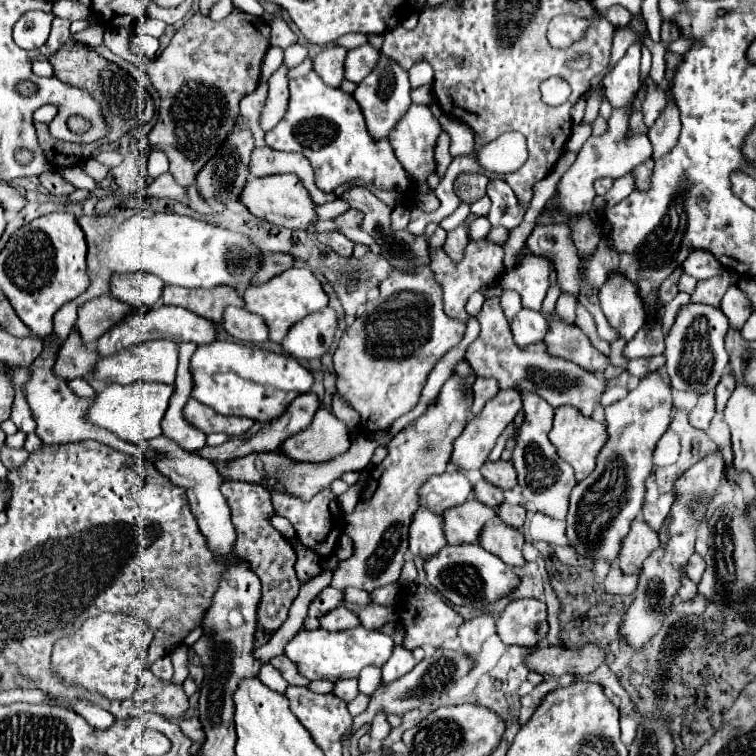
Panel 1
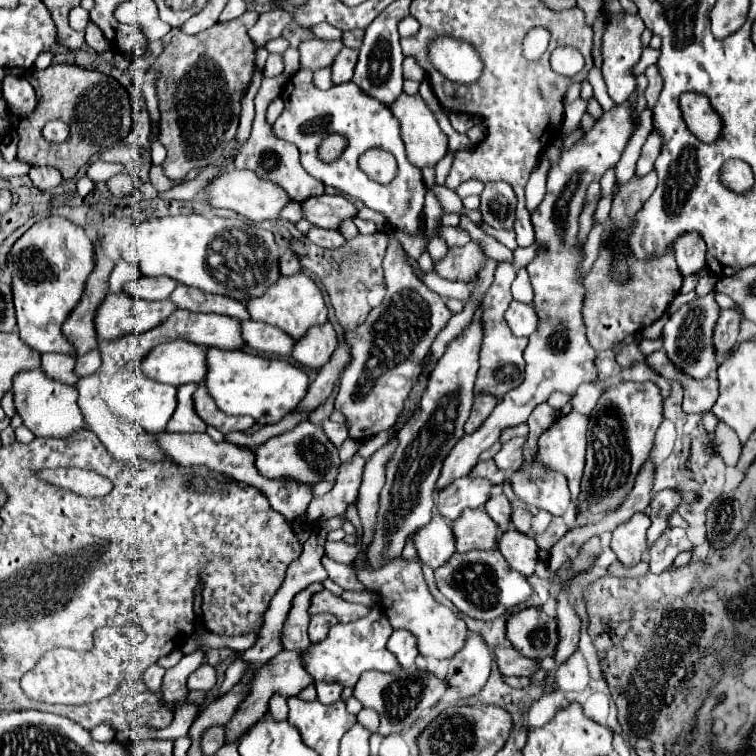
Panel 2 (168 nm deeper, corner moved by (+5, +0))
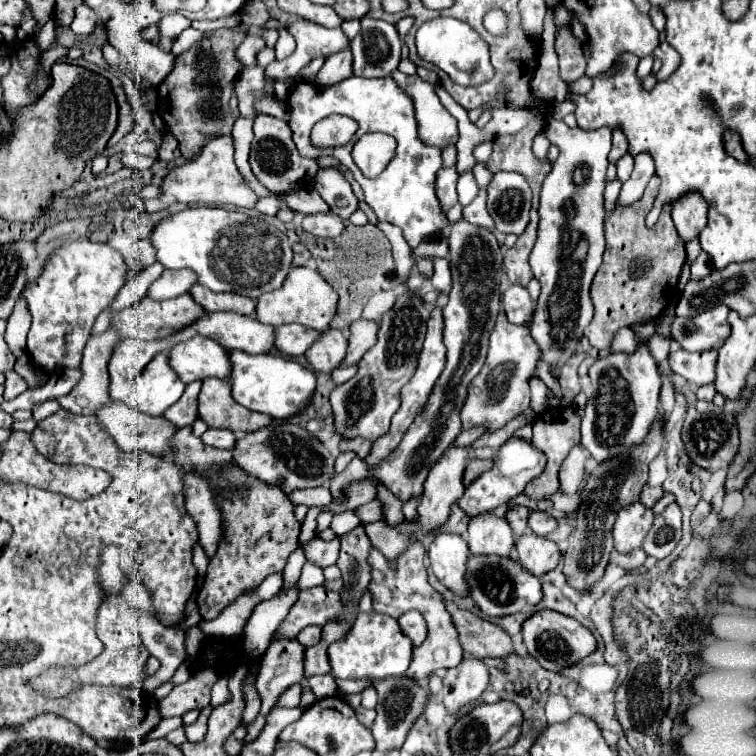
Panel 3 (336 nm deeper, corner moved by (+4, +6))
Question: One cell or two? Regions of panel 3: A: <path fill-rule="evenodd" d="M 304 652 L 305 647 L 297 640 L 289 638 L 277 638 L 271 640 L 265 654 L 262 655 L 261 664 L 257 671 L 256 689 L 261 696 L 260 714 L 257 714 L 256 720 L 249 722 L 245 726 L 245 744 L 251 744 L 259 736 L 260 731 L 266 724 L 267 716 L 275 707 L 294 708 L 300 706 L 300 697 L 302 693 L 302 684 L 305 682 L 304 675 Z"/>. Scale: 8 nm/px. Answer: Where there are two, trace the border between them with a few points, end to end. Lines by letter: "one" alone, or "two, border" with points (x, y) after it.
A: two, border (301, 684), (294, 683), (289, 686), (278, 697), (275, 706)

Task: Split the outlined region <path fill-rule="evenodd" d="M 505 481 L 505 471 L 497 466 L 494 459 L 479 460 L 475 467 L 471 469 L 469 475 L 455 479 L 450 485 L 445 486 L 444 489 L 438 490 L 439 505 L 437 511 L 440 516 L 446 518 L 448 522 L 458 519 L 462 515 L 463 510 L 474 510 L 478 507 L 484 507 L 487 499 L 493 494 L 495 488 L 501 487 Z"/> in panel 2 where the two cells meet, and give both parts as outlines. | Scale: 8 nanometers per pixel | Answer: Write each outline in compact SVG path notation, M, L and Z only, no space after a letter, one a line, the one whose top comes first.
M494 459L479 460L469 472L470 477L481 478L490 481L495 488L501 487L505 481L505 471L497 466Z
M466 475L455 479L444 489L438 490L439 505L437 511L448 522L458 519L463 510L474 510L484 507L487 499L493 494L495 486L490 481Z

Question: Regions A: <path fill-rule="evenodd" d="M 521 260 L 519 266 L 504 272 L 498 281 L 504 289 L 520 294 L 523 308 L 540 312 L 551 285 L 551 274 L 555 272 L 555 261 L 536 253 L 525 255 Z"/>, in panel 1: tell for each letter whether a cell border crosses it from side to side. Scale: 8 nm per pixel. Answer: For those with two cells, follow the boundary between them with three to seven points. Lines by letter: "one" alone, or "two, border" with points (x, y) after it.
A: one

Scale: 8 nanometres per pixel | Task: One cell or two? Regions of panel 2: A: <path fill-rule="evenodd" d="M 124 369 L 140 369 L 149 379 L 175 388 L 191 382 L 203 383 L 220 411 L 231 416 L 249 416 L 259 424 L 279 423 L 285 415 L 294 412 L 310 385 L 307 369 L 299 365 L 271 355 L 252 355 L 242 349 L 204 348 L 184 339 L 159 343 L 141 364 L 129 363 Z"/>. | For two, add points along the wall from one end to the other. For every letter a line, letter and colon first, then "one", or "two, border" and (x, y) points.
A: two, border (205, 348), (206, 372), (203, 382)

